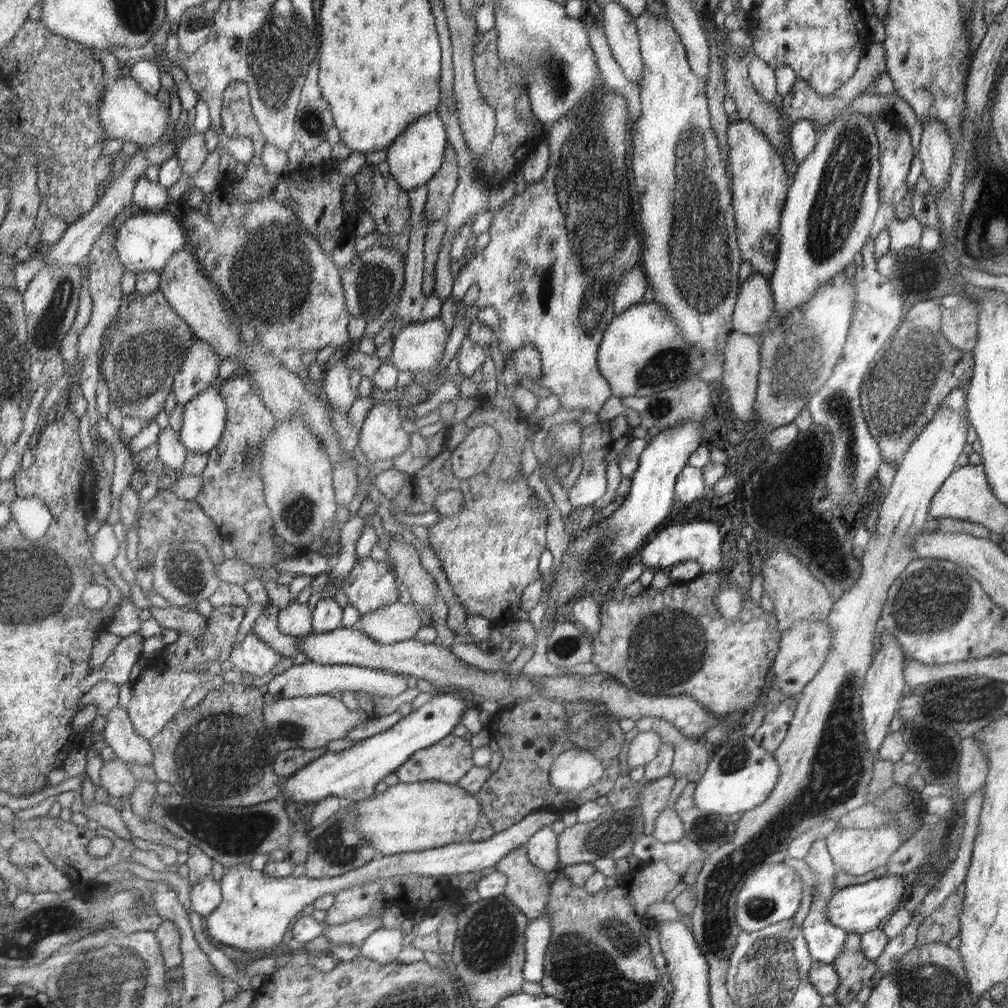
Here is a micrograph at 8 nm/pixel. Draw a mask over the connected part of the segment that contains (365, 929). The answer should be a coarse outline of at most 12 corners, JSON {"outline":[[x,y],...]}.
{"outline":[[376,915],[325,924],[334,944],[360,945],[382,927]]}

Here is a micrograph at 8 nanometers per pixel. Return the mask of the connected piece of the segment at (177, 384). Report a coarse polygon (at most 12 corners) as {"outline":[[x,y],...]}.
{"outline":[[194,340],[174,377],[185,405],[218,385],[220,356]]}

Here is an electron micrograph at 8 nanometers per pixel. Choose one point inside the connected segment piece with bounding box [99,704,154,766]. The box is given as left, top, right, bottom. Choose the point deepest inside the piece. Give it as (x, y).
(119, 734)

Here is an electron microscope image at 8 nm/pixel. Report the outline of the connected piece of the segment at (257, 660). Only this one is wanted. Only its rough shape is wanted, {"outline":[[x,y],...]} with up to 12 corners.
{"outline":[[250,631],[232,646],[236,670],[262,677],[282,655]]}

